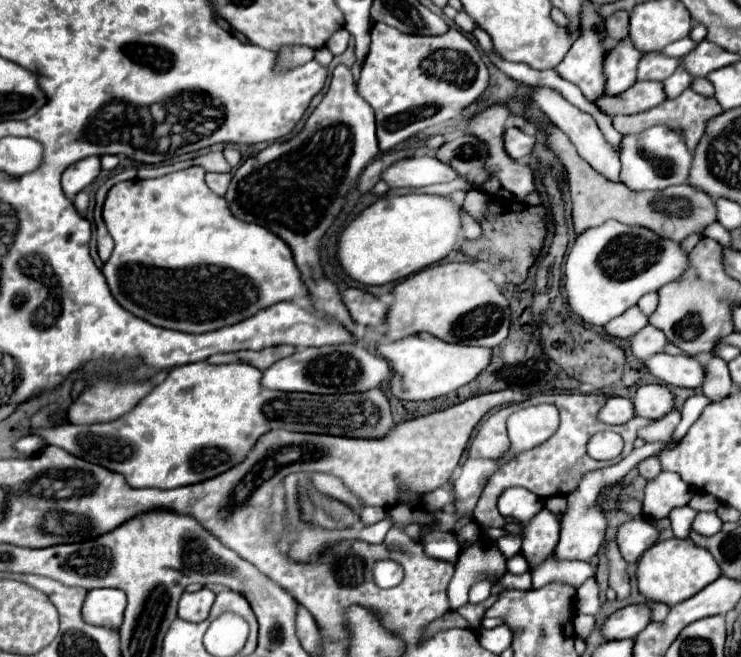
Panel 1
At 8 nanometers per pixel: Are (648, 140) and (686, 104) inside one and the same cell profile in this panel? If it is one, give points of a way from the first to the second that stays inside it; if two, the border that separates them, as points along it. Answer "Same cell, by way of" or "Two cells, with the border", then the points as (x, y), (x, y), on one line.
Two cells, with the border (622, 135), (632, 135), (643, 132), (646, 128), (656, 124), (665, 124), (673, 129), (680, 129), (683, 132), (687, 147), (693, 151)

